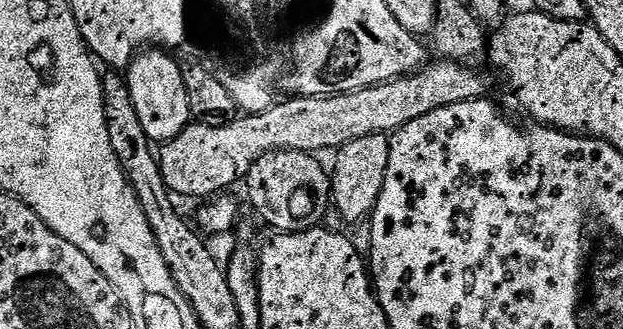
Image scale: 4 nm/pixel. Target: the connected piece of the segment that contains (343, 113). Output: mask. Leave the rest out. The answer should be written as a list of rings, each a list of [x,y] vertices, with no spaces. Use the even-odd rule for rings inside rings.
[[[443,58],[435,61],[437,64],[429,63],[427,66],[420,69],[418,72],[413,72],[411,76],[400,76],[396,80],[387,80],[385,84],[375,84],[369,88],[360,88],[356,92],[343,92],[340,96],[296,96],[295,98],[288,98],[292,100],[284,100],[281,104],[273,103],[263,112],[256,115],[241,115],[239,118],[229,120],[227,123],[222,125],[206,125],[201,123],[191,123],[184,128],[182,134],[175,137],[173,140],[167,141],[161,148],[162,156],[160,154],[161,170],[163,174],[163,180],[169,191],[177,197],[184,196],[186,198],[202,198],[201,200],[213,197],[215,194],[223,193],[228,190],[228,187],[241,178],[248,175],[248,171],[251,169],[253,163],[259,156],[266,154],[267,152],[273,151],[302,151],[306,153],[321,154],[327,148],[331,150],[338,150],[343,144],[349,144],[350,142],[357,140],[358,138],[366,138],[367,136],[378,136],[381,134],[392,134],[395,133],[396,129],[406,126],[410,122],[414,122],[414,118],[422,118],[422,114],[430,114],[434,110],[439,108],[445,108],[446,106],[454,106],[458,102],[463,100],[479,100],[481,99],[482,93],[480,92],[484,88],[484,80],[479,76],[477,69],[472,66],[465,66],[462,64],[456,64],[452,60],[445,60]]]

